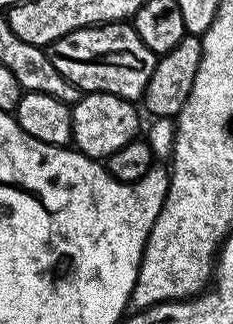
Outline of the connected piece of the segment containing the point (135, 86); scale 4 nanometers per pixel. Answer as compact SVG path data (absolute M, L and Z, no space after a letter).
M128 22L74 30L49 44L46 51L58 74L79 88L81 93L105 92L133 102L143 97L146 82L150 82L150 74L154 74L158 59Z

